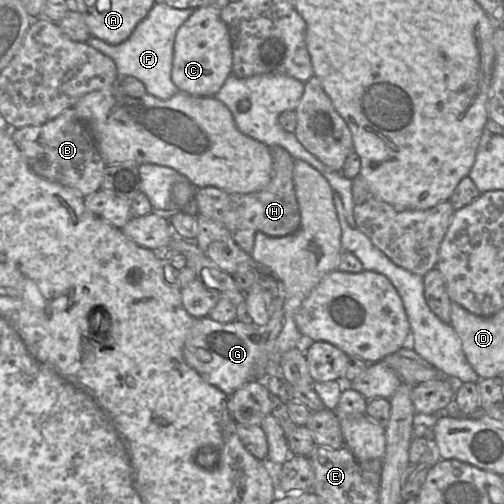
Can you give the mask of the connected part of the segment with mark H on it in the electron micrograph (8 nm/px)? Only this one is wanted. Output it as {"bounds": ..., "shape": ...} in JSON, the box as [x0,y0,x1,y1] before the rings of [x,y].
{"bounds":[195,146,301,254],"shape":[[[268,146],[272,156],[272,172],[268,185],[262,190],[248,193],[228,193],[216,187],[196,190],[195,199],[199,214],[221,224],[228,229],[236,244],[251,254],[255,235],[262,232],[269,236],[286,236],[300,227],[301,215],[293,182],[294,159],[281,146]]]}

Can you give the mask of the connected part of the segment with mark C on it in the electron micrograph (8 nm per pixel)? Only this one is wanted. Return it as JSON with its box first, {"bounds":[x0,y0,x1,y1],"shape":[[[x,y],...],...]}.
{"bounds":[171,7,232,96],"shape":[[[199,7],[177,31],[171,78],[180,92],[192,96],[214,96],[232,74],[232,43],[229,30],[221,19],[221,7]]]}

